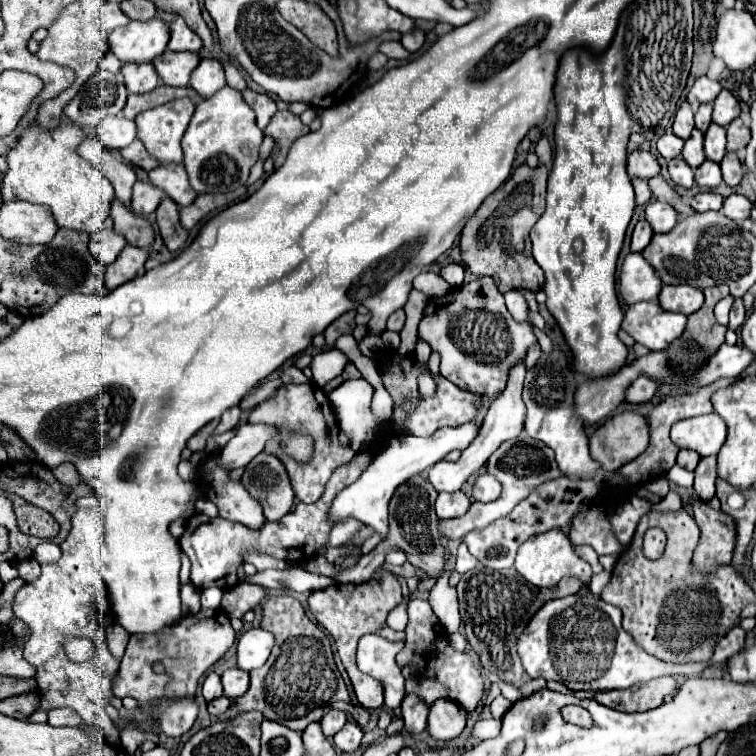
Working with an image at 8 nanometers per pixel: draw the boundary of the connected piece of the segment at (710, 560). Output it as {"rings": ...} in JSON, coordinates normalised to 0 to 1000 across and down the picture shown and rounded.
{"rings":[[[917,661],[914,669],[917,685],[927,701],[927,717],[917,733],[917,746],[930,757],[938,757],[951,746],[967,746],[975,709],[970,685],[943,675],[935,664]]]}

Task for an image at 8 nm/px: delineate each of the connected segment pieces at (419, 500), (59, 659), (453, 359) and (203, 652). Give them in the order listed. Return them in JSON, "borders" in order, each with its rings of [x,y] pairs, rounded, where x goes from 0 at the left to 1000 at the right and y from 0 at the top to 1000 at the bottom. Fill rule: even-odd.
{"borders":[[[[562,627],[544,632],[541,638],[536,638],[533,643],[525,646],[525,651],[517,659],[515,667],[515,712],[507,717],[507,725],[512,728],[536,728],[538,741],[565,757],[570,765],[581,765],[586,759],[586,749],[589,749],[589,725],[586,725],[586,712],[578,701],[578,683],[575,683],[575,659],[578,651],[573,648],[573,643],[565,638]]],[[[102,675],[99,683],[97,683],[97,698],[89,709],[86,717],[81,717],[81,738],[70,746],[57,746],[57,757],[52,762],[52,767],[41,770],[41,772],[33,772],[22,788],[20,788],[20,799],[17,799],[17,810],[25,820],[30,820],[38,833],[41,833],[41,844],[36,847],[33,852],[33,873],[38,878],[44,878],[49,884],[49,892],[46,892],[46,899],[49,899],[49,915],[54,921],[54,937],[57,939],[70,939],[70,937],[81,937],[81,934],[89,934],[89,937],[97,937],[107,950],[110,955],[115,958],[123,958],[123,960],[131,960],[136,963],[142,971],[147,974],[157,974],[152,958],[147,955],[147,950],[142,947],[139,942],[139,931],[144,931],[144,921],[147,921],[147,902],[144,902],[144,894],[152,892],[157,886],[157,873],[152,873],[142,857],[142,847],[139,847],[139,836],[134,833],[131,828],[131,820],[128,820],[128,796],[126,796],[126,788],[128,788],[128,780],[142,780],[139,778],[139,770],[131,759],[131,754],[120,746],[120,738],[112,738],[110,735],[110,712],[107,712],[107,704],[112,696],[115,696],[118,685],[115,685],[115,675]],[[91,844],[118,844],[126,854],[126,862],[118,873],[112,876],[94,876],[89,868],[86,868],[86,860],[83,860],[83,852],[91,847]]],[[[647,365],[612,376],[583,394],[570,394],[554,429],[554,447],[583,468],[583,497],[626,521],[660,521],[671,508],[673,487],[710,452],[700,429],[676,421],[665,389]]],[[[266,807],[263,812],[242,815],[234,825],[210,839],[176,839],[149,905],[149,918],[155,923],[173,921],[187,931],[197,931],[205,923],[255,921],[263,897],[306,857],[308,849],[311,833],[295,807]]]]}

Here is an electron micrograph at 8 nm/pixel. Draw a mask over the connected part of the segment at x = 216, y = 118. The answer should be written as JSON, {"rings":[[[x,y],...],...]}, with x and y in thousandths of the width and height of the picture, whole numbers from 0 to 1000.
{"rings":[[[298,114],[282,130],[266,132],[239,188],[253,249],[261,257],[313,251],[327,241],[332,220],[343,212],[345,188],[348,175],[340,169],[337,148],[324,138],[319,122]]]}

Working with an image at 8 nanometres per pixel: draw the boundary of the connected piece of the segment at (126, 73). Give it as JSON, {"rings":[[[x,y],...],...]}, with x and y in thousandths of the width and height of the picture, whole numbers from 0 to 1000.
{"rings":[[[163,85],[160,98],[165,103],[165,114],[173,124],[192,124],[210,114],[210,101],[202,85]]]}

